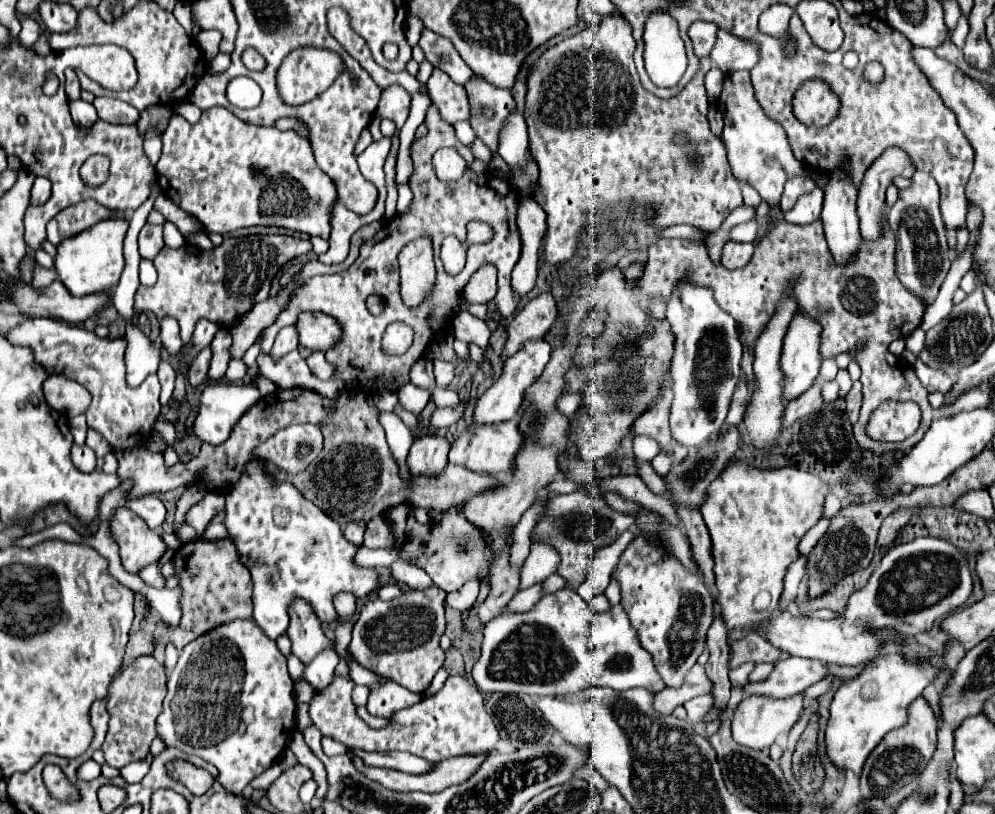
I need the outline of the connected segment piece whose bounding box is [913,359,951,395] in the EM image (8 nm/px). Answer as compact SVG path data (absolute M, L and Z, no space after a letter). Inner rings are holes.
M919 359L915 361L913 369L915 369L919 381L923 383L923 387L925 387L929 393L941 391L941 393L945 395L945 393L951 391L951 377L949 377L947 373L941 373L939 369L931 369L931 367L927 367L925 363L921 363Z

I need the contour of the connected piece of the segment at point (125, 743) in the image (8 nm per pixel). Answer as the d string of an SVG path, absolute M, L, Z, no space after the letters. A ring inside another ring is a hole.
M139 657L133 665L123 669L109 687L109 731L103 743L105 761L111 767L125 767L131 761L145 759L149 753L149 745L155 739L155 719L161 713L161 703L167 693L167 673L165 667L155 657Z

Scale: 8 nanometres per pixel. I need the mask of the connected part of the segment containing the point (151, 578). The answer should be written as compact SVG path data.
M147 565L147 567L143 567L139 573L137 573L147 585L151 585L151 587L157 587L157 589L163 589L163 583L165 583L165 579L163 579L163 575L161 575L161 571L157 569L157 567L153 567L153 565Z

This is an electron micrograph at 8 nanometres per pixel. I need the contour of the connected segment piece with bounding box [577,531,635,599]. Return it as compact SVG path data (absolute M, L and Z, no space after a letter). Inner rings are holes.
M625 531L611 545L601 547L601 549L595 551L595 557L593 557L593 561L587 569L587 577L581 583L581 587L577 589L577 593L583 599L589 599L589 597L593 597L597 593L603 593L607 589L609 579L611 579L611 571L615 569L619 555L625 551L625 547L629 545L631 539L635 539L635 531Z

